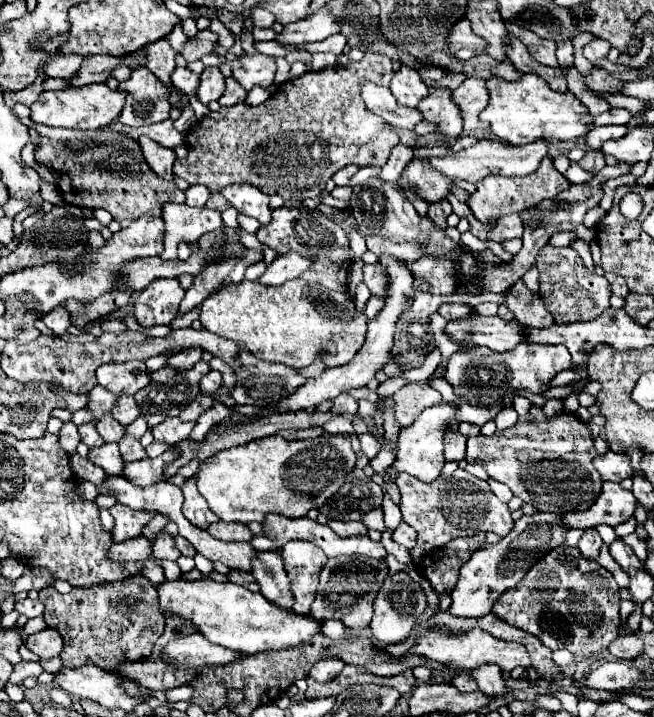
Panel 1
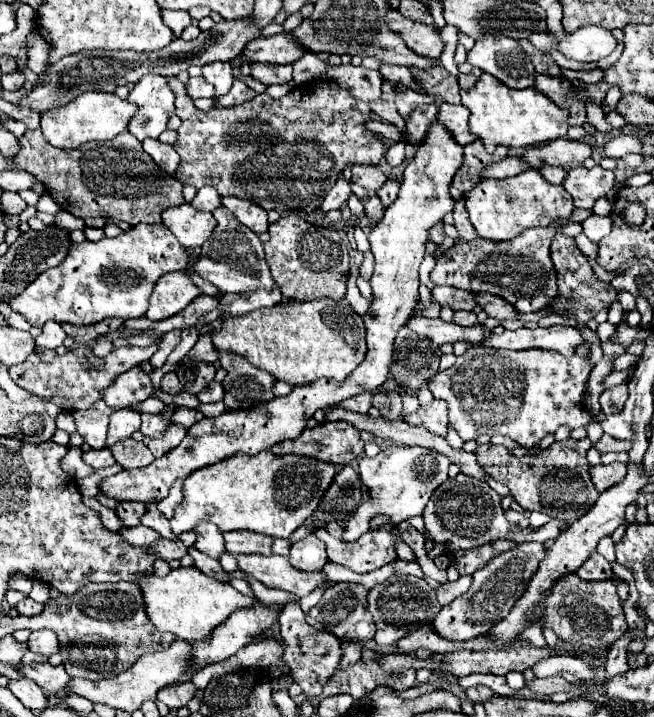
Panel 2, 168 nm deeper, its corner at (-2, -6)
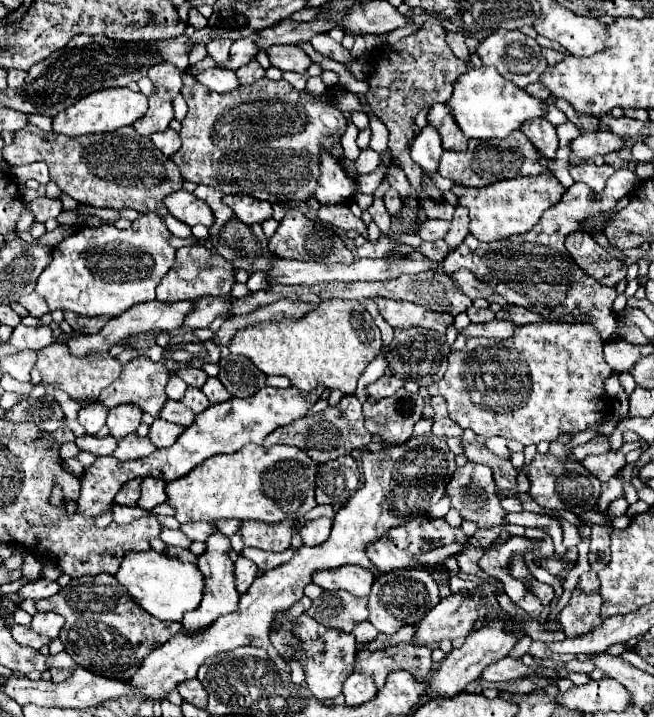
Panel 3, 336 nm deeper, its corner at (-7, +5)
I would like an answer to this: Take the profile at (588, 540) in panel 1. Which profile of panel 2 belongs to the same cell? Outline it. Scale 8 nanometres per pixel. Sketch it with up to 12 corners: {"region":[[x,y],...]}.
{"region":[[595,550],[577,570],[583,580],[613,578],[611,564]]}

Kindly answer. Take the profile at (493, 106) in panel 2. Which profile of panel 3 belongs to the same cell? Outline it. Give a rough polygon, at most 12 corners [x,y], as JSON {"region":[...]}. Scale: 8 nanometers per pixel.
{"region":[[494,67],[458,77],[446,105],[466,139],[544,115]]}

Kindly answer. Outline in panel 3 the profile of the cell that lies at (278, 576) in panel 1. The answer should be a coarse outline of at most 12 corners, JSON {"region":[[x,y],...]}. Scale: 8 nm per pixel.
{"region":[[298,617],[306,683],[320,701],[354,671],[352,633]]}

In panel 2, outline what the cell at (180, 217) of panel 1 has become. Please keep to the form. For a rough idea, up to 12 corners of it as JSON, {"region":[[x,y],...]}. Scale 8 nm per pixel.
{"region":[[191,204],[165,208],[181,246],[201,246],[217,220]]}

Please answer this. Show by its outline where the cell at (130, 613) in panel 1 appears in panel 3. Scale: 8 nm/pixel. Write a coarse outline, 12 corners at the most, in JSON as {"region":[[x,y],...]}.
{"region":[[106,573],[25,599],[66,623],[74,663],[128,681],[180,631]]}

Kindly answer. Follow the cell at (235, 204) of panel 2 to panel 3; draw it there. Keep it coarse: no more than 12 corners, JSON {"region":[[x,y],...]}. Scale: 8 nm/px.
{"region":[[224,195],[222,201],[246,225],[272,217],[268,201],[250,195]]}

